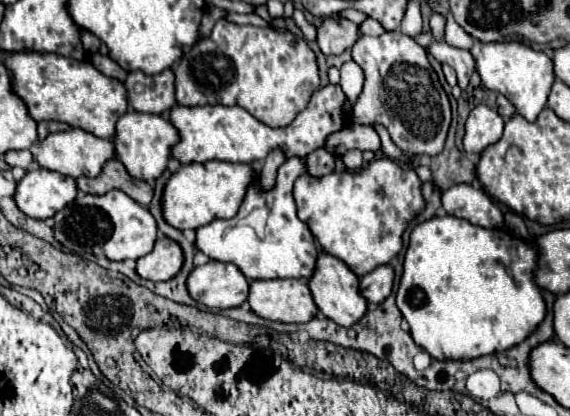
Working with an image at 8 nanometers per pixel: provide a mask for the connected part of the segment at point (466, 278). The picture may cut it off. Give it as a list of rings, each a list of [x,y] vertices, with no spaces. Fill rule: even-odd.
[[[445,215],[431,217],[413,227],[405,251],[403,275],[397,289],[397,307],[411,327],[413,341],[433,359],[467,361],[505,351],[521,343],[545,317],[545,303],[533,283],[537,251],[531,243],[515,239],[505,229],[485,229],[465,219]]]

